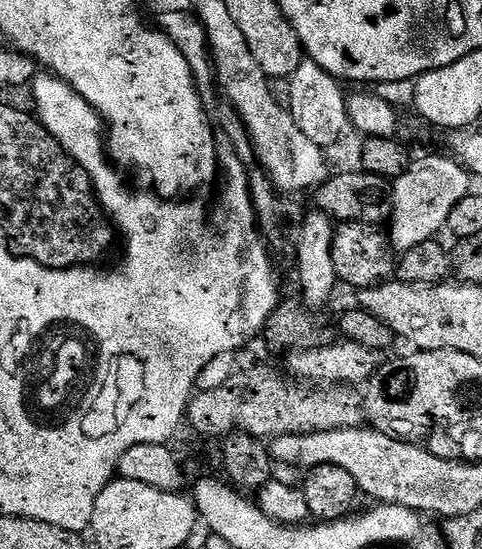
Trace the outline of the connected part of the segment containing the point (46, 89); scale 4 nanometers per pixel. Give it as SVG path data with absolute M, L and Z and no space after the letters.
M47 72L37 73L30 83L30 91L34 98L36 118L51 137L58 141L75 163L89 168L91 171L105 171L108 166L105 158L104 140L100 134L104 132L101 117L86 100L80 98L71 87L58 77Z

